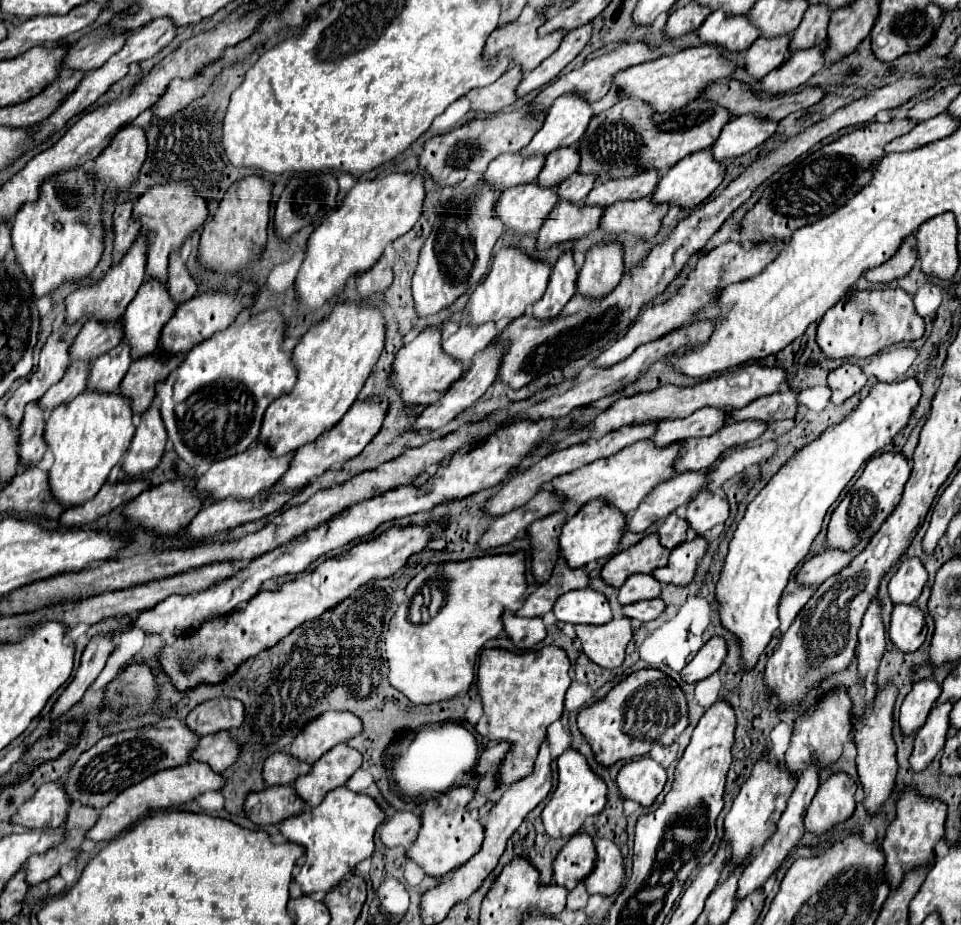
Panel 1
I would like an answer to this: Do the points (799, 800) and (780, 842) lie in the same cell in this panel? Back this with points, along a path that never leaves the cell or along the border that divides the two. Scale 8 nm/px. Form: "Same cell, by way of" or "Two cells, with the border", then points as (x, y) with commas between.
Same cell, by way of (787, 822)

